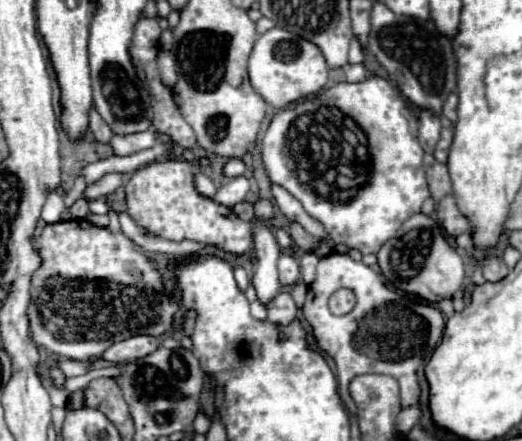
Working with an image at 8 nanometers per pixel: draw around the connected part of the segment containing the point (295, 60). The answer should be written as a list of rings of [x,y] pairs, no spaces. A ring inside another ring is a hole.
[[[276,26],[258,36],[248,60],[248,74],[256,92],[262,94],[270,106],[284,108],[308,94],[320,92],[328,82],[328,64],[316,44]]]

